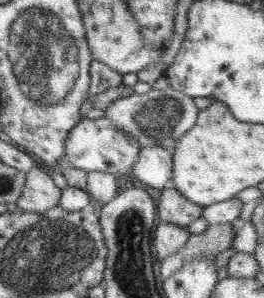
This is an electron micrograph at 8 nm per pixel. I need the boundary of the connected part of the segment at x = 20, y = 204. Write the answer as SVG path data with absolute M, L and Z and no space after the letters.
M36 164L26 174L26 181L17 199L17 207L27 212L47 212L57 207L62 190L53 183L48 172L43 171Z

